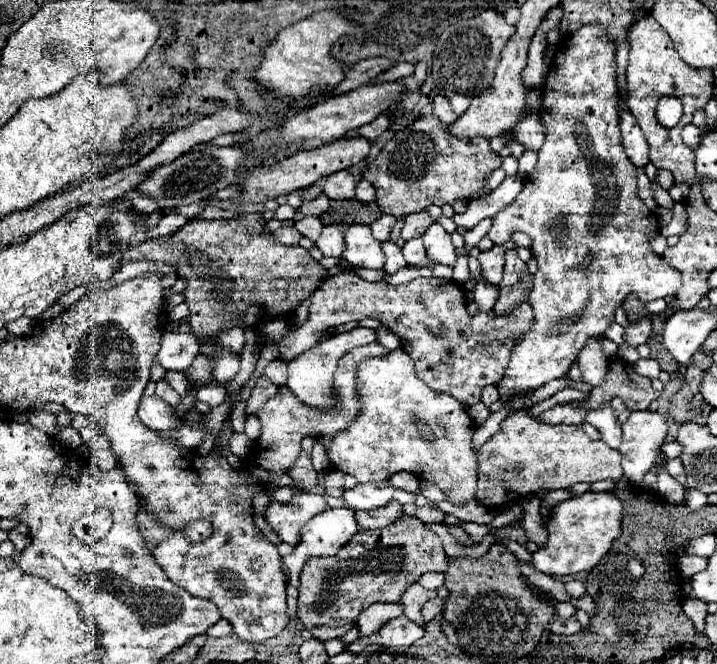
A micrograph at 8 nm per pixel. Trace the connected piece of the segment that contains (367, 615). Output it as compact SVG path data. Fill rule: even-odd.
M371 604L357 618L359 638L369 636L369 634L375 634L377 628L385 626L385 622L389 622L391 618L397 618L401 614L403 614L403 606L401 604Z

